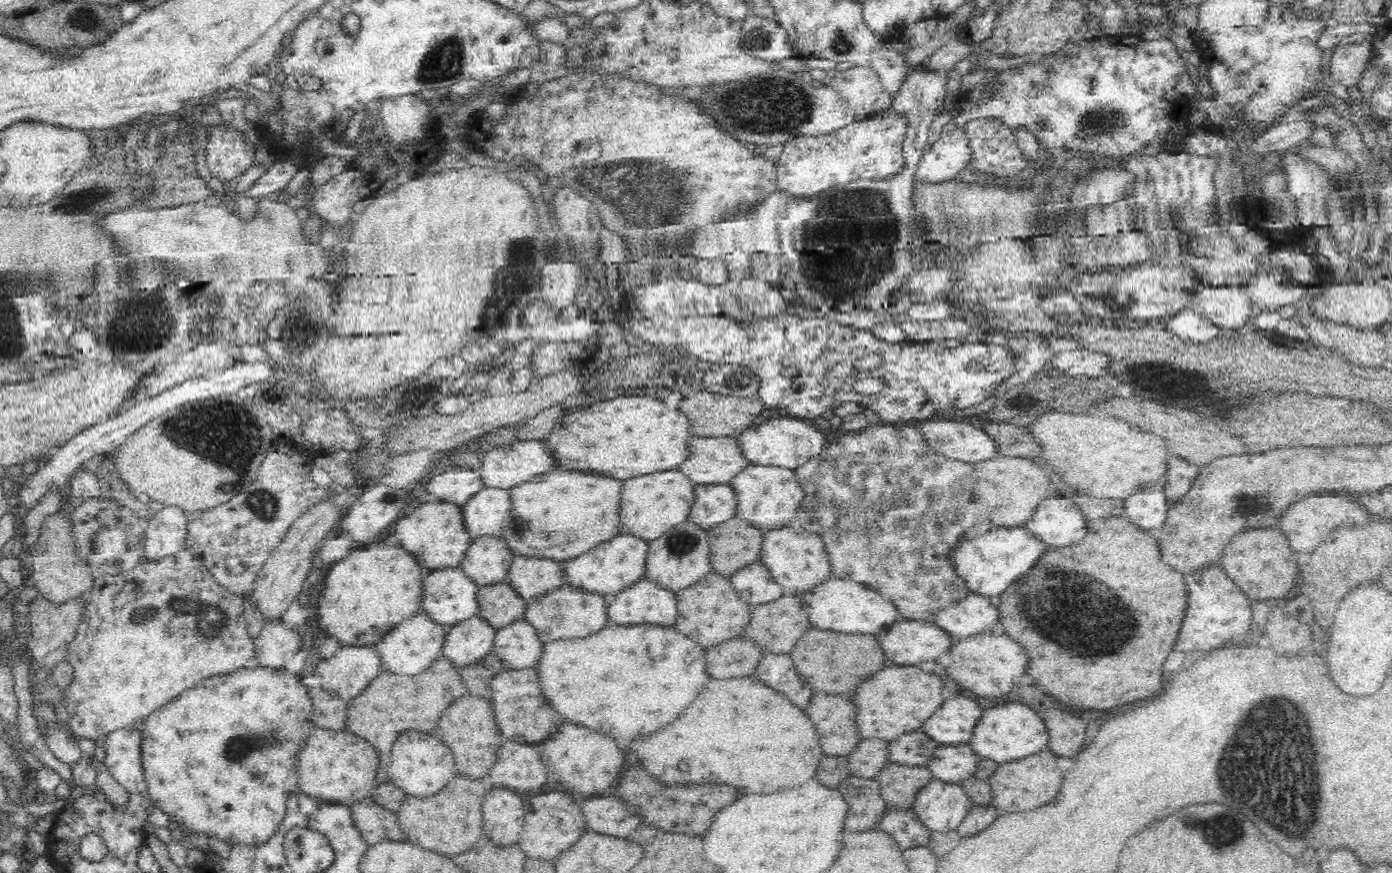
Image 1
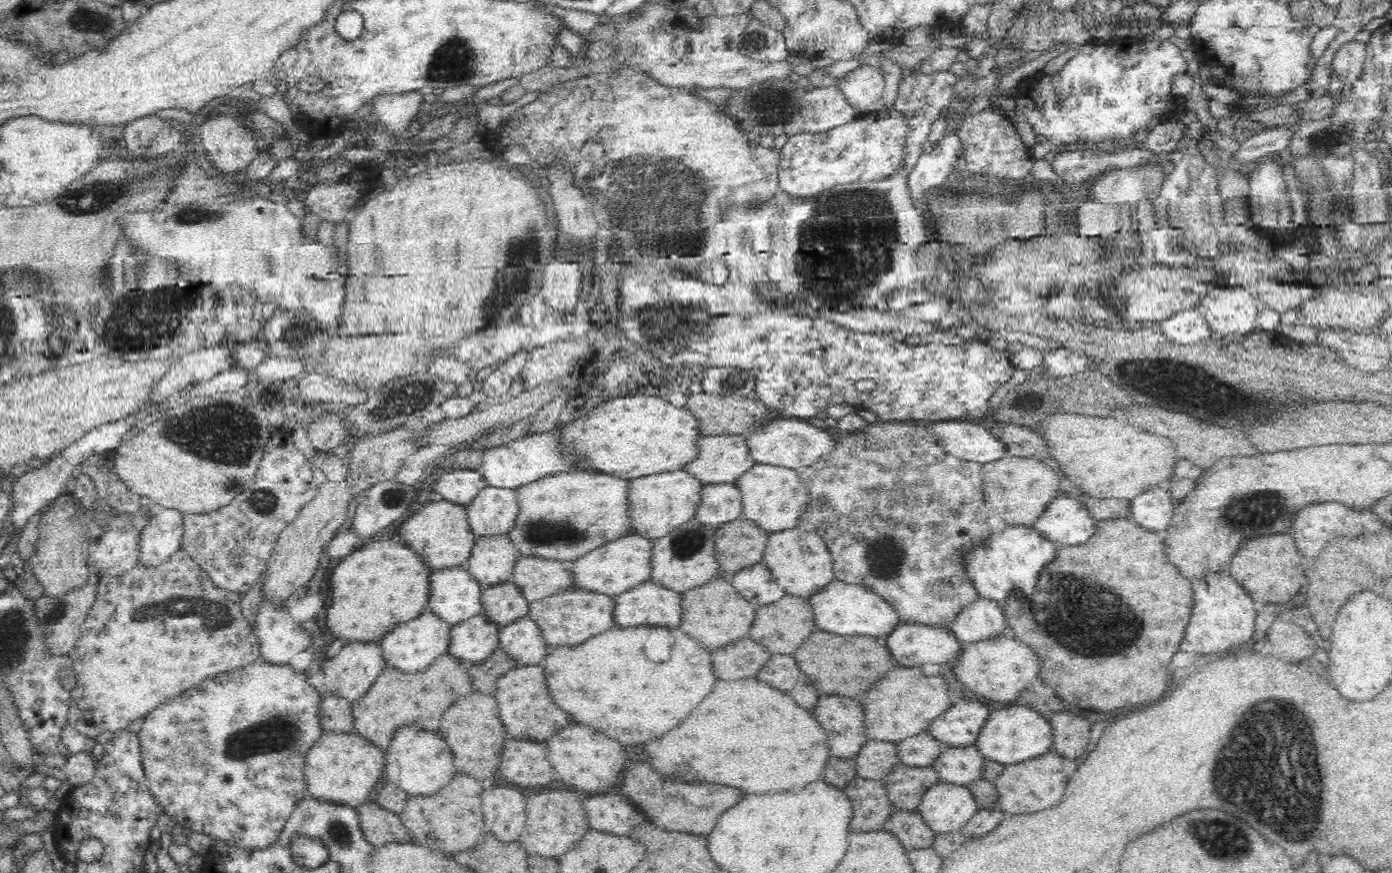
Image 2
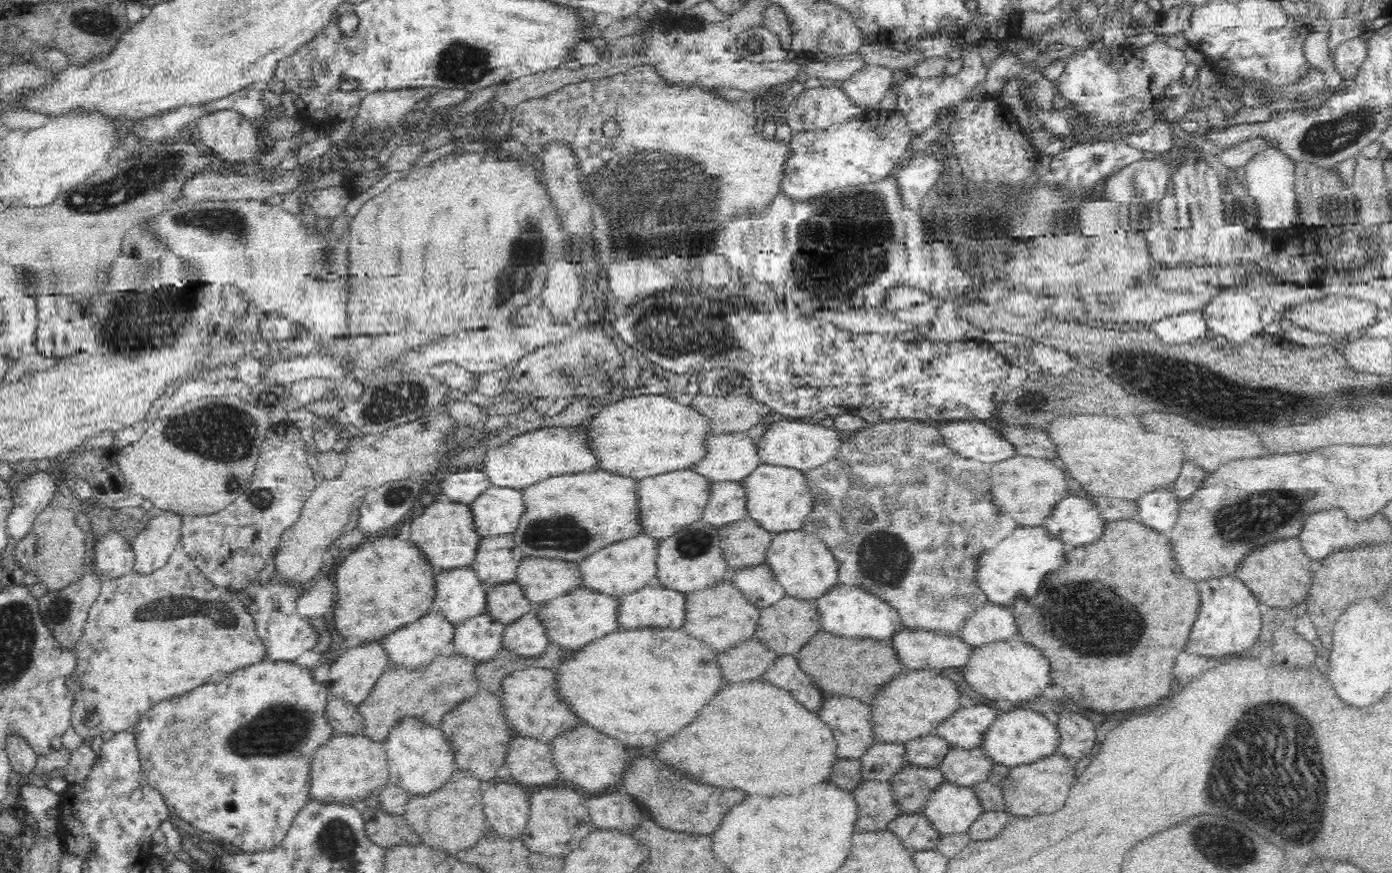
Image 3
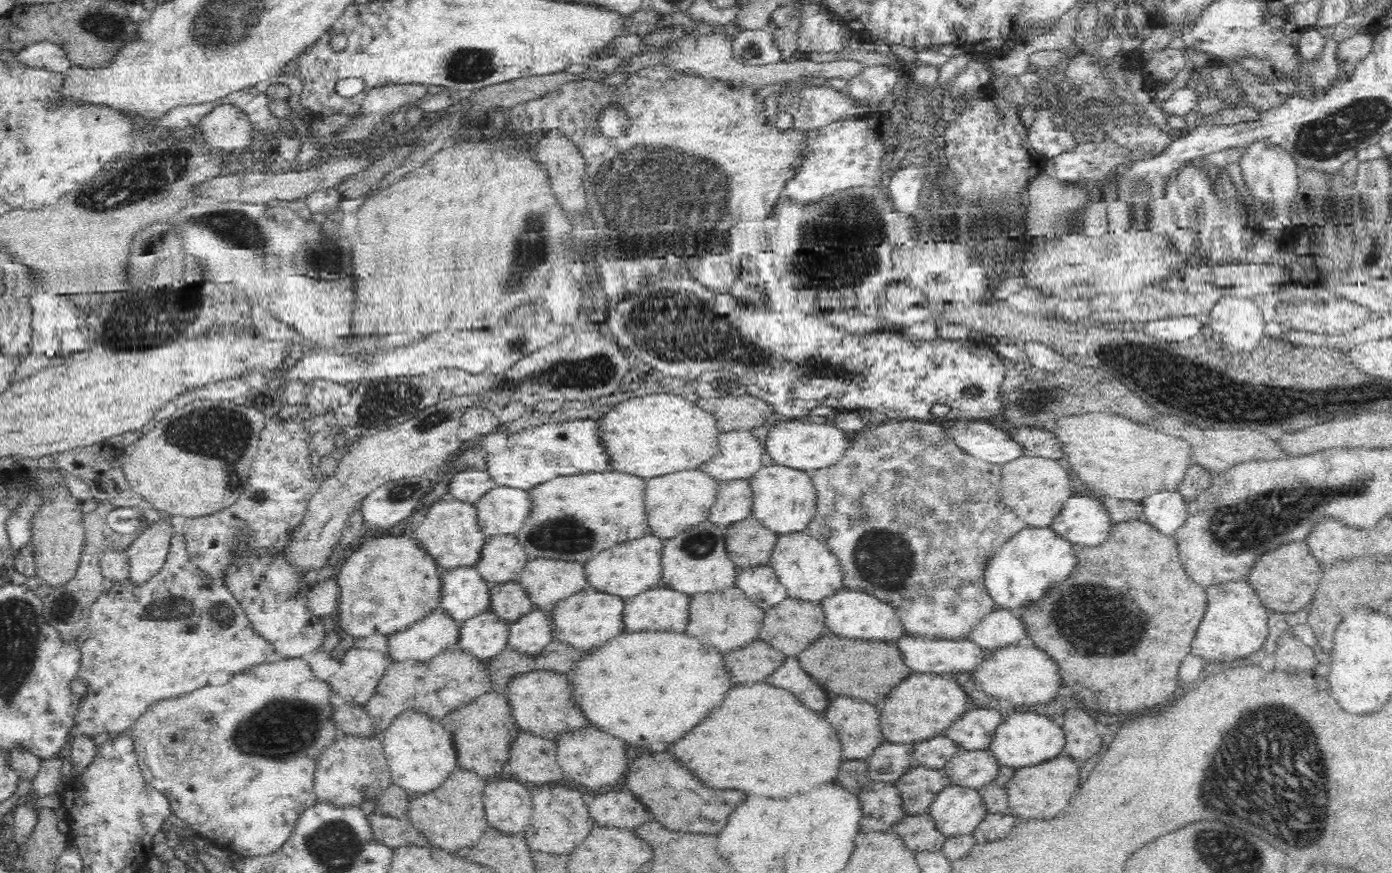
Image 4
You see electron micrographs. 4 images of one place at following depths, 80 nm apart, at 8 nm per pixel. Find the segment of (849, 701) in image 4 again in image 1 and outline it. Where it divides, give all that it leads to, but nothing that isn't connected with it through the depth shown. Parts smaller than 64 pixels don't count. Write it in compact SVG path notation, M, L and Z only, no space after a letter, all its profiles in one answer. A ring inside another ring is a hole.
M814 694L804 712L816 728L824 754L847 755L860 740L854 724L854 706L844 698Z

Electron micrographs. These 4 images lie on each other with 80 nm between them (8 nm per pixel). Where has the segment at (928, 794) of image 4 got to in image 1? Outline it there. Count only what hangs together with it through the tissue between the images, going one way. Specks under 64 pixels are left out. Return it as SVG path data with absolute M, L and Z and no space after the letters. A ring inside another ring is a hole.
M890 760L875 776L880 784L880 798L889 809L912 806L916 793L933 779L926 765L908 766Z

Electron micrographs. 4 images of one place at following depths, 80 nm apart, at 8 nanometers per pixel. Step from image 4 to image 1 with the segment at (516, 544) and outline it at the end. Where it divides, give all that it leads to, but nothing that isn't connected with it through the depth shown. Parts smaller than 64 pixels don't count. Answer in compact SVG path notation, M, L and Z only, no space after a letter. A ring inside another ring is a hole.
M500 535L477 536L466 549L459 567L478 588L506 581L513 557Z

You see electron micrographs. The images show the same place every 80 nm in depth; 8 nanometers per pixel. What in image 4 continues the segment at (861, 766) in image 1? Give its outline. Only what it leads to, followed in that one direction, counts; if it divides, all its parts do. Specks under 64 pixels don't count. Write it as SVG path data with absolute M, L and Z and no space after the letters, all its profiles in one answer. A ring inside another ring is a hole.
M880 743L870 756L865 758L867 763L867 778L873 782L894 782L911 766L914 745Z

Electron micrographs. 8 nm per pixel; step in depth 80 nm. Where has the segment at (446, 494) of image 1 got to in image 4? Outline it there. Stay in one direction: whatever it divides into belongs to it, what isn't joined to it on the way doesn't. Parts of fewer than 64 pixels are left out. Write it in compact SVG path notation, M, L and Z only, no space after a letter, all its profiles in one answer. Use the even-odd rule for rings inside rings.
M484 470L460 472L448 484L448 494L451 500L460 500L475 504L486 492L495 487L495 482Z

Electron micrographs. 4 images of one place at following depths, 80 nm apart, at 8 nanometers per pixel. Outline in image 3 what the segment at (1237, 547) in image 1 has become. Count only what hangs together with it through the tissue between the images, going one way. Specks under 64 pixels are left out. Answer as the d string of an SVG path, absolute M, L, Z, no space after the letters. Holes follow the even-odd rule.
M1280 538L1260 548L1254 548L1250 554L1244 555L1237 564L1234 575L1248 587L1259 603L1289 609L1296 606L1308 592L1312 572L1310 560L1302 552L1298 538Z

